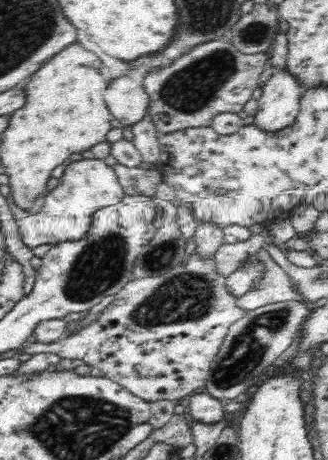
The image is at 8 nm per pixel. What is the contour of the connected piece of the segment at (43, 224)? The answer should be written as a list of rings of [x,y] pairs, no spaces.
[[[83,158],[66,166],[57,186],[47,191],[41,200],[40,209],[17,220],[20,240],[30,249],[38,245],[54,246],[66,241],[84,240],[90,232],[92,217],[98,209],[114,205],[125,196],[123,187],[113,168],[104,159]]]

